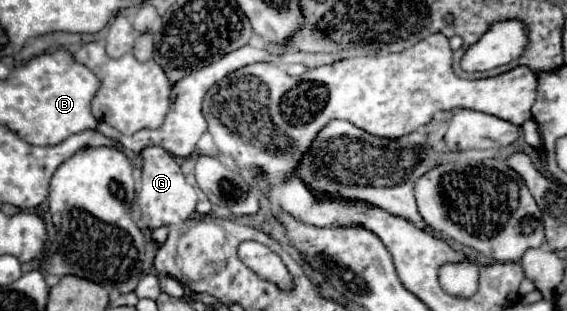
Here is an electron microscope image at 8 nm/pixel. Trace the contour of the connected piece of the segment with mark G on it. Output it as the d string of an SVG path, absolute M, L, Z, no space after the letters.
M145 147L141 151L143 167L141 167L141 191L137 195L137 205L141 217L149 217L149 229L157 229L163 225L177 225L189 219L195 213L197 191L185 181L179 163L161 147Z

